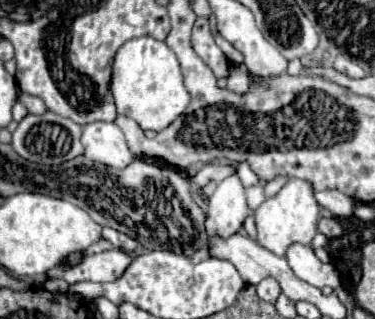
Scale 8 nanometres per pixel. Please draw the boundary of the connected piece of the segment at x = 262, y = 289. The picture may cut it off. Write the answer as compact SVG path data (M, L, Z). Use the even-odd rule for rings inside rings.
M267 277L263 279L259 285L257 285L257 295L259 299L267 301L267 303L275 303L277 297L279 297L281 289L279 289L279 283L273 279L273 277Z

